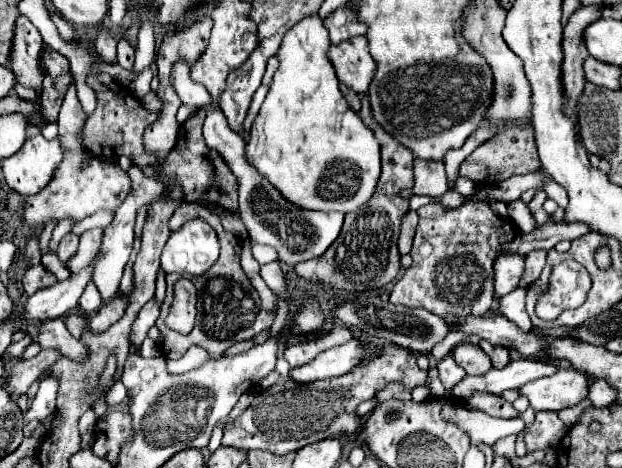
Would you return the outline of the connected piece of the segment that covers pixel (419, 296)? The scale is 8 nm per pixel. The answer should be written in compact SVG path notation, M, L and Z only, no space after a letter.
M467 202L441 218L419 218L419 226L413 238L413 264L405 270L403 278L393 286L391 302L409 306L409 308L425 308L443 320L449 316L465 318L465 316L485 316L495 300L493 286L493 264L497 256L503 254L503 246L513 242L519 228L509 220L497 216L487 202Z

